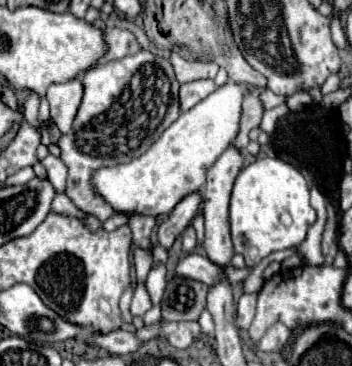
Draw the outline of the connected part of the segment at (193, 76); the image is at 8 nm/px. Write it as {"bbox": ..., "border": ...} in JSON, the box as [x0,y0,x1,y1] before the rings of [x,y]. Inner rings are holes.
{"bbox":[170,54,218,84],"border":[[[172,54],[170,56],[170,62],[174,66],[176,80],[180,84],[194,82],[194,80],[202,80],[202,78],[216,78],[216,74],[218,74],[218,64],[214,64],[214,62],[186,60],[186,58],[178,56],[178,54]]]}

